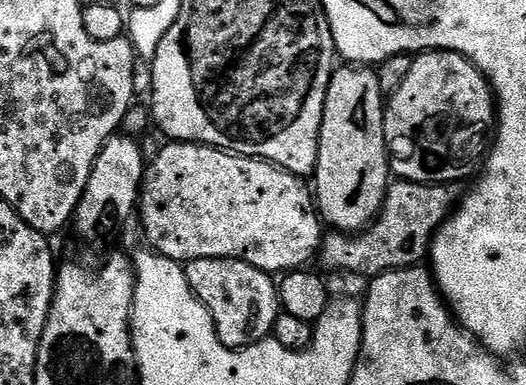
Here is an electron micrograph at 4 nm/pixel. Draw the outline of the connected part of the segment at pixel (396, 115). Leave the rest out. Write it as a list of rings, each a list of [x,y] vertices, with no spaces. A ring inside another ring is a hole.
[[[451,50],[421,52],[412,60],[406,80],[387,99],[384,135],[388,145],[388,164],[397,179],[425,184],[457,184],[481,169],[487,159],[494,127],[497,125],[496,96],[479,68]]]

